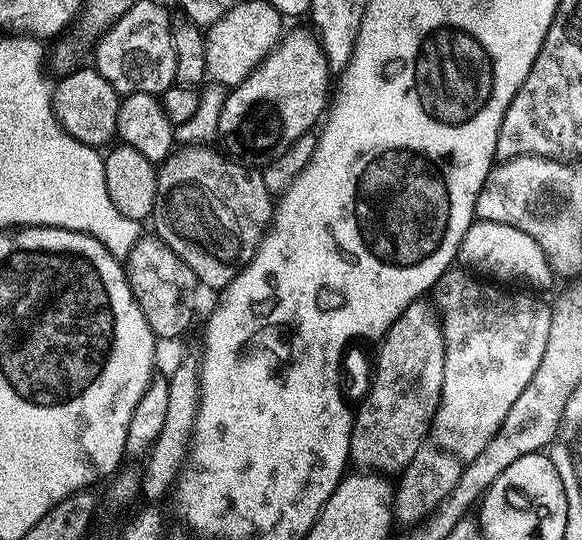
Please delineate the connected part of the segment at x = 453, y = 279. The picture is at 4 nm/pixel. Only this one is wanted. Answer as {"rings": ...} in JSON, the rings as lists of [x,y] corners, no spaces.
{"rings":[[[451,267],[432,290],[432,305],[440,318],[444,341],[444,383],[434,416],[432,441],[442,452],[450,453],[462,463],[474,461],[498,434],[512,403],[516,403],[532,375],[536,375],[536,367],[540,367],[540,359],[544,359],[544,347],[548,347],[551,306],[533,297],[538,296],[533,292],[509,293],[506,289],[509,288],[479,279],[465,268]]]}

